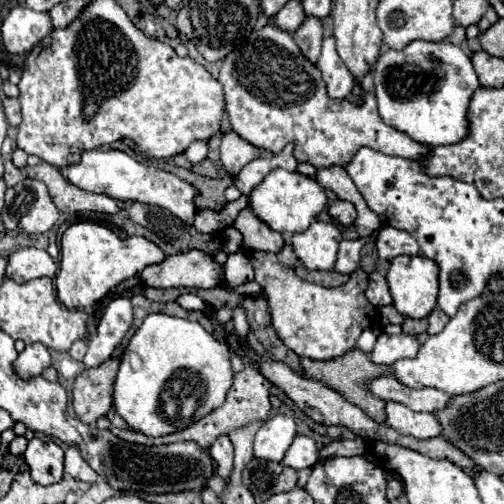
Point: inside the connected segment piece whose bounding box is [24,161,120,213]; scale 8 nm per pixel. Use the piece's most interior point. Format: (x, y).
(68, 198)

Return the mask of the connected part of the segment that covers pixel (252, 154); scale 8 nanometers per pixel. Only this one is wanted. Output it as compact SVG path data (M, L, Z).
M234 131L226 133L222 137L222 145L220 145L220 163L222 167L230 173L230 175L236 175L236 171L240 171L246 163L250 163L252 159L258 159L258 157L270 157L272 153L270 151L264 151L264 149L258 149L250 143L246 143L244 139L240 139Z

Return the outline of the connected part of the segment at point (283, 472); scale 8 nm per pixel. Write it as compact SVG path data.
M252 459L246 465L242 479L250 493L256 497L256 501L266 501L270 495L294 489L298 473L280 463Z

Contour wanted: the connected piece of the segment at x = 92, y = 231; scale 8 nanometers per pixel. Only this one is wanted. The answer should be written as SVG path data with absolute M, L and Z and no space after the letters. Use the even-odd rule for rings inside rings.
M90 221L74 223L66 229L66 233L62 237L58 299L68 309L92 307L120 281L140 273L146 265L160 263L160 259L164 259L164 257L166 255L162 253L162 249L144 237L128 237L122 241L112 229L108 229L104 225L90 223Z

